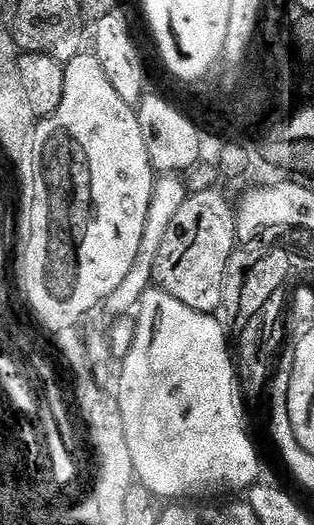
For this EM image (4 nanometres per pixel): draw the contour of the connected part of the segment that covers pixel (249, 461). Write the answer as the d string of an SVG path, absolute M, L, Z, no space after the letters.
M154 285L146 290L142 295L142 299L139 301L136 308L136 324L134 327L134 340L130 346L129 353L121 360L122 372L118 375L118 392L116 392L116 398L118 401L118 408L120 409L120 417L124 417L124 437L128 437L128 453L132 453L132 465L134 466L134 473L137 482L148 488L159 500L165 501L194 501L201 491L242 491L245 492L247 489L255 486L259 482L260 476L258 476L258 451L254 448L254 443L250 440L250 435L246 432L246 415L242 412L242 403L244 404L244 395L240 390L240 379L236 374L236 363L235 360L230 360L230 349L232 353L232 347L226 344L226 331L217 323L213 314L205 311L197 311L196 309L188 309L188 305L184 305L180 301L176 301L176 297L172 297L167 291L162 290L161 287Z

